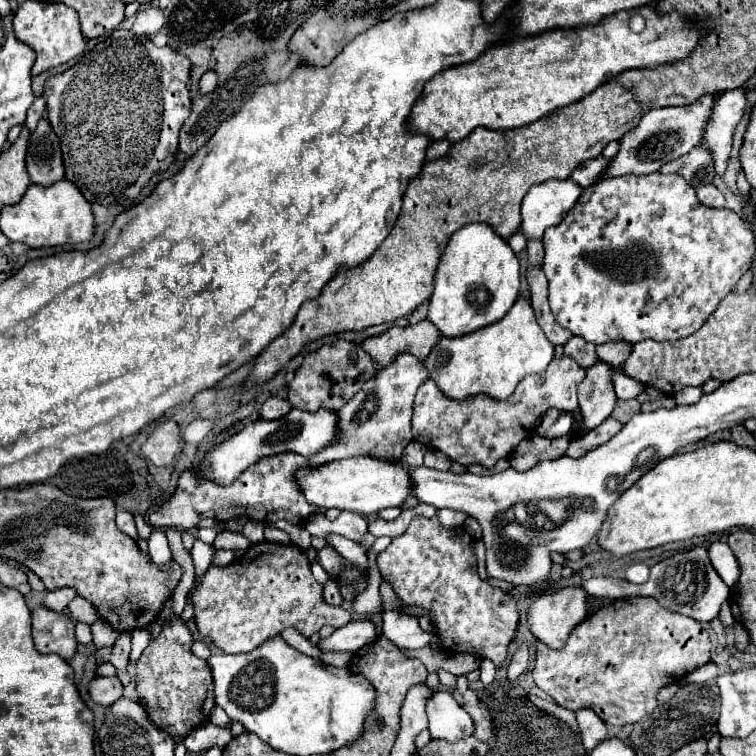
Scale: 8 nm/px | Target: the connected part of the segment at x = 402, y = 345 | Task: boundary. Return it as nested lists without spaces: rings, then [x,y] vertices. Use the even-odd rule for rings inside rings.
[[[421,320],[415,326],[405,326],[405,328],[393,326],[379,336],[365,338],[361,342],[361,348],[379,366],[387,366],[401,352],[409,352],[415,358],[423,360],[439,338],[441,338],[439,330],[429,320]]]

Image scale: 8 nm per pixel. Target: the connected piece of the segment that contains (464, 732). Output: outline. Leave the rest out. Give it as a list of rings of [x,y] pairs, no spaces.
[[[437,690],[427,700],[427,716],[429,716],[429,734],[435,740],[461,740],[471,736],[475,724],[471,716],[457,704],[457,700],[447,690]]]

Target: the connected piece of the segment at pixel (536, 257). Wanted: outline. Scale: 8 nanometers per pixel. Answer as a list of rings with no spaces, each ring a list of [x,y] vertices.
[[[541,240],[527,242],[527,252],[529,252],[529,264],[543,264],[543,242]]]

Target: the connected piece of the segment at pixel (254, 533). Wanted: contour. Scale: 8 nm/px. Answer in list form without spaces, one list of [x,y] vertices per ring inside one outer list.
[[[247,520],[247,522],[245,522],[245,526],[243,526],[243,534],[245,534],[253,544],[259,544],[259,542],[263,542],[263,540],[265,540],[265,538],[263,538],[263,528],[265,528],[265,524],[263,524],[263,522]]]

